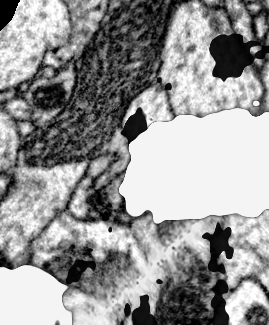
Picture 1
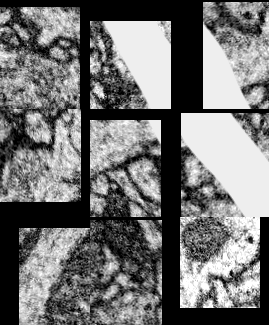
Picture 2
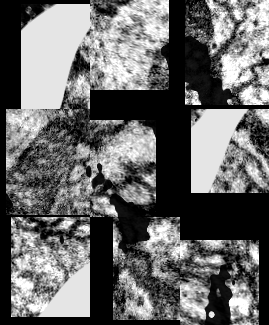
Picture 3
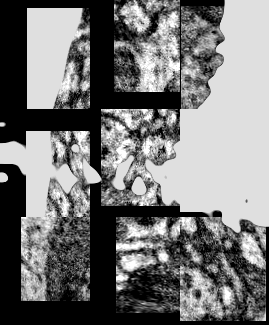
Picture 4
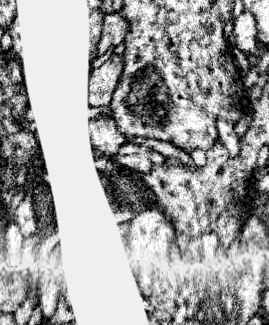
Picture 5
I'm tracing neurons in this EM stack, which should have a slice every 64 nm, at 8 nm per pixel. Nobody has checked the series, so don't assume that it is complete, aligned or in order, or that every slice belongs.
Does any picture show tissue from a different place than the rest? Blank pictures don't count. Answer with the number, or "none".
1

